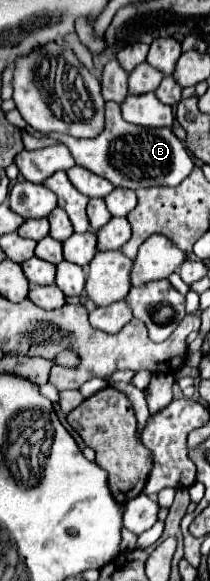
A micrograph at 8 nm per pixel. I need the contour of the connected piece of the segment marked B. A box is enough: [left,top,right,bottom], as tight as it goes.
[51,102,193,188]

